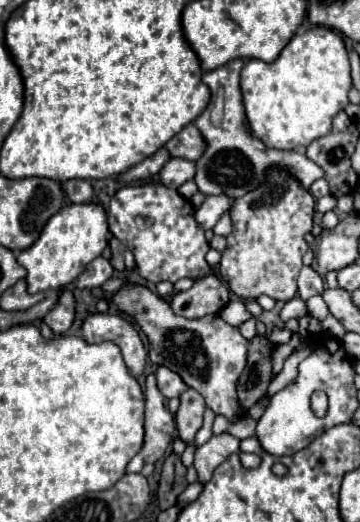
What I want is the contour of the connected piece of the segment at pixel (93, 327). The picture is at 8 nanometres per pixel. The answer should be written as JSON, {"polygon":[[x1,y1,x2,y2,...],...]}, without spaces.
{"polygon":[[93,313,81,325,81,337,85,343,99,343,99,341,113,341,119,345,125,365,133,377,139,377,145,367,147,351,139,333,119,315,109,313]]}

